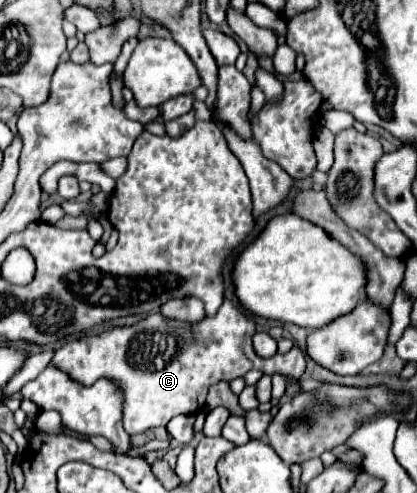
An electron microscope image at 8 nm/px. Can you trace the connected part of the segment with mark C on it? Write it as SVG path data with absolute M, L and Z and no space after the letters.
M224 301L214 317L204 317L198 325L186 325L156 313L156 315L148 315L146 319L142 319L132 327L114 327L100 335L84 337L80 341L70 341L55 352L51 364L68 372L72 379L84 386L92 385L100 377L114 379L114 383L122 389L124 395L123 428L128 433L144 433L152 427L166 425L178 413L198 413L204 407L208 389L212 385L220 381L230 383L238 377L244 377L252 367L268 375L280 373L280 375L292 375L296 379L304 373L306 359L296 345L288 353L276 353L266 361L254 353L252 335L254 335L252 319L248 315L242 315L242 311L232 301Z

